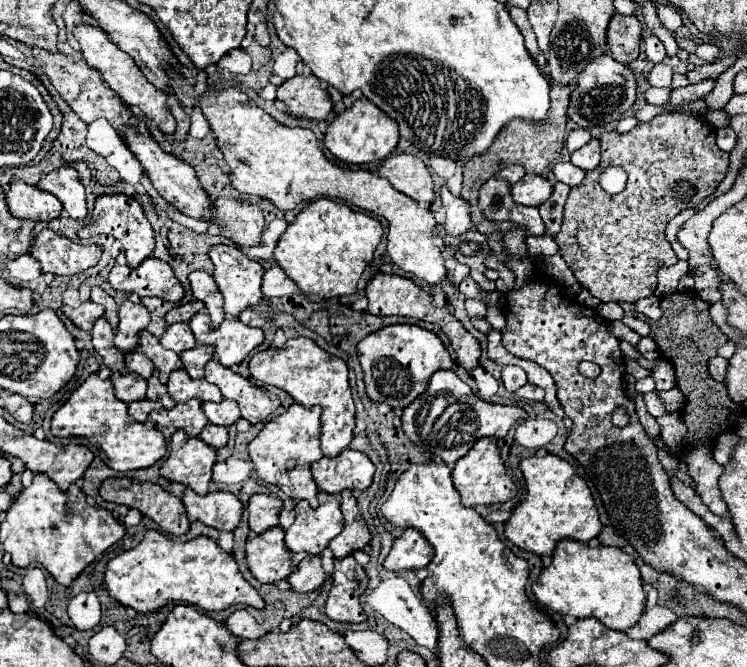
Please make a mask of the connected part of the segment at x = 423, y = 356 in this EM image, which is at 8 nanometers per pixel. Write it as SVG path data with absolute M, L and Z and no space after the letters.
M412 324L386 326L374 332L374 336L366 336L366 340L358 344L358 358L364 370L366 394L370 400L386 402L392 408L406 408L428 388L436 370L454 366L442 340L434 332Z

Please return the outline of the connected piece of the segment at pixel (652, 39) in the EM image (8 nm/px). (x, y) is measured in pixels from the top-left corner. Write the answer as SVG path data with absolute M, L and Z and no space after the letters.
M650 34L650 36L646 36L646 38L644 38L644 52L646 52L648 60L652 60L654 64L662 62L662 60L664 60L664 56L666 56L664 44L662 44L654 34Z

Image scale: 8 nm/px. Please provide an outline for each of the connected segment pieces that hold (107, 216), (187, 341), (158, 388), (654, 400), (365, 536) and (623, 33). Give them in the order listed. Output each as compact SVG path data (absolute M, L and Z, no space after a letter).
M104 194L104 196L96 198L96 208L92 212L92 224L86 226L78 236L92 238L96 234L112 234L116 240L120 240L130 268L138 268L146 258L150 258L150 254L154 250L154 230L148 224L148 220L142 212L142 206L126 194Z
M178 322L178 324L168 326L168 330L164 332L160 342L162 342L164 348L170 348L170 350L174 350L178 354L196 346L194 334L192 334L192 330L190 330L190 326L186 322Z
M154 370L154 374L148 378L148 398L150 400L158 400L160 396L164 396L168 390L164 384L160 384L158 380L158 370Z
M648 392L648 394L644 394L644 400L646 400L646 404L648 404L648 412L650 412L654 418L660 418L660 416L668 414L666 404L660 400L660 396L658 396L656 392Z
M350 490L342 492L342 512L344 512L346 526L340 532L340 536L330 540L330 544L328 544L336 558L346 558L348 554L352 554L356 550L364 550L372 540L366 520L362 518L362 514L356 506L356 498Z
M614 14L608 24L608 50L610 56L620 64L630 64L640 54L640 38L642 28L636 16L622 16Z

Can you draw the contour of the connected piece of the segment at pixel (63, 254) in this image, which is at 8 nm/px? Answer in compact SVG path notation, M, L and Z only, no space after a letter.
M46 228L36 236L30 254L40 262L44 272L56 276L74 276L96 266L102 256L102 248L96 244L76 244L66 236Z

